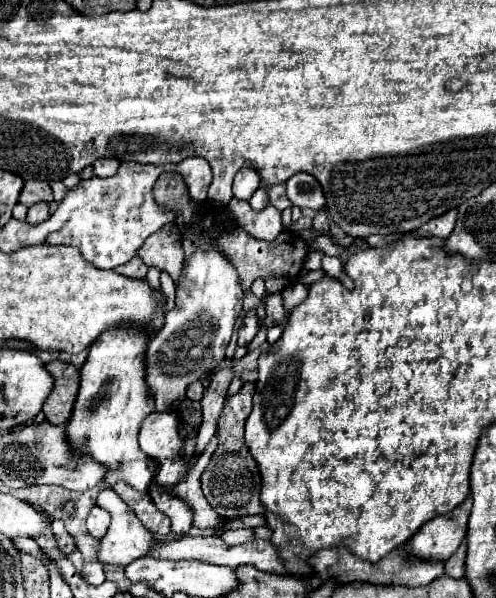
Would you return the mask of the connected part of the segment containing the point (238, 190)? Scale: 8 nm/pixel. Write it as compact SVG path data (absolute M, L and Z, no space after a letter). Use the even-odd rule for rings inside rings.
M239 169L233 181L233 197L235 199L243 199L249 201L249 197L253 195L253 191L261 185L259 175L253 169Z

